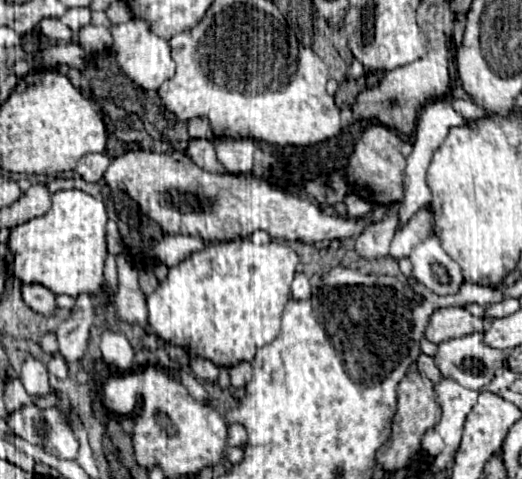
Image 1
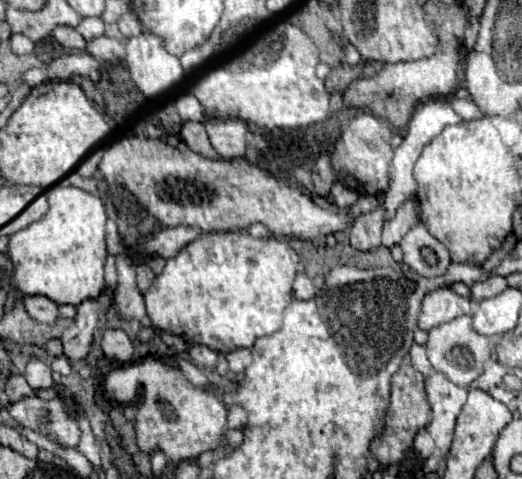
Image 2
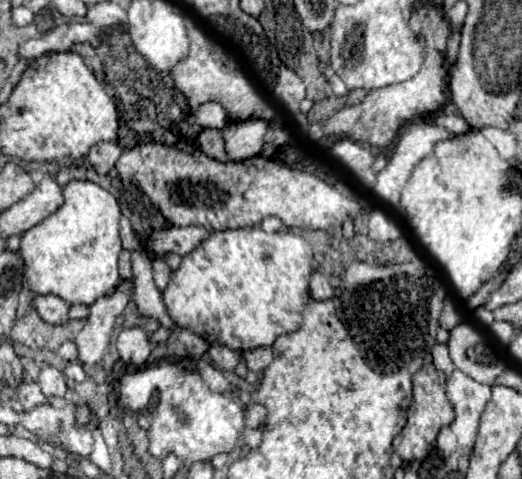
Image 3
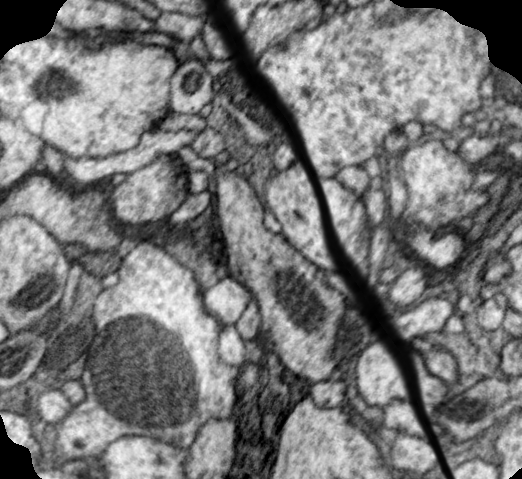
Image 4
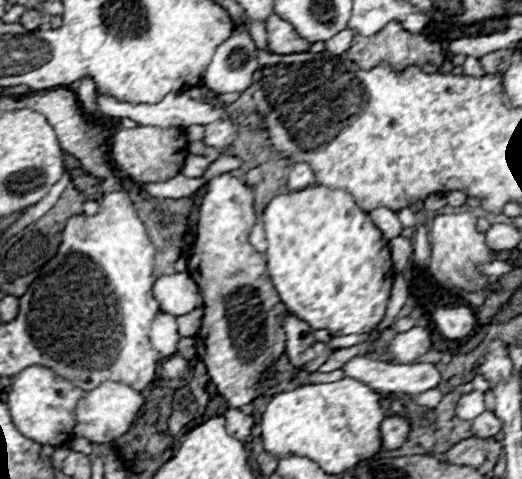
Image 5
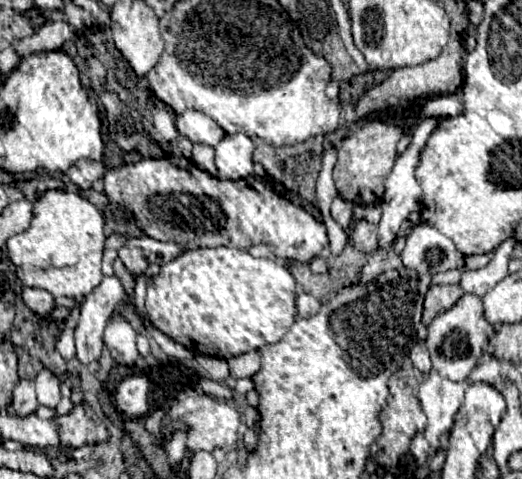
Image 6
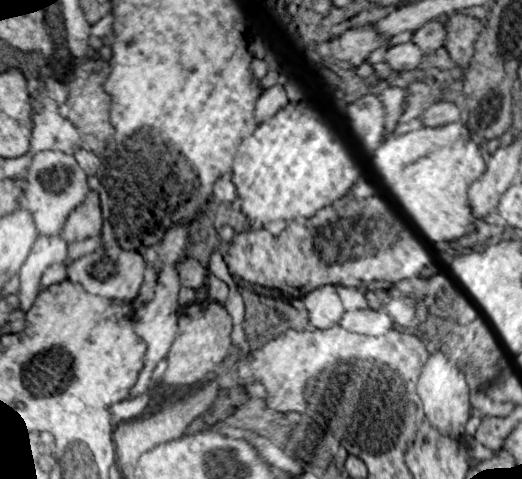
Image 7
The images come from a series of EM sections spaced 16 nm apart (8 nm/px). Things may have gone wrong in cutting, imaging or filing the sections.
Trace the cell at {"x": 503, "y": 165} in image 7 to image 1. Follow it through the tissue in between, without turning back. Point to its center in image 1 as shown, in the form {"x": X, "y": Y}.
{"x": 35, "y": 203}

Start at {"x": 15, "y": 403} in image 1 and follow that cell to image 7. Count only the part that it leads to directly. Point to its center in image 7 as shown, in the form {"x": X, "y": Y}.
{"x": 430, "y": 35}

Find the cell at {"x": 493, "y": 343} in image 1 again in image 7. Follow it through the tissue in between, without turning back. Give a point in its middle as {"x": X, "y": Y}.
{"x": 10, "y": 241}

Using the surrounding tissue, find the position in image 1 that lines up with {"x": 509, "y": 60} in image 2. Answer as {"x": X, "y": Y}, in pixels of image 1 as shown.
{"x": 497, "y": 54}

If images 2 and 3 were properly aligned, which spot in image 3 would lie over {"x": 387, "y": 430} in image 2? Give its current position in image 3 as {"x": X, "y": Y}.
{"x": 410, "y": 428}

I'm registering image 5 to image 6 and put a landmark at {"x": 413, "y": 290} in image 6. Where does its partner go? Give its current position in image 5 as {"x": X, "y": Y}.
{"x": 275, "y": 69}

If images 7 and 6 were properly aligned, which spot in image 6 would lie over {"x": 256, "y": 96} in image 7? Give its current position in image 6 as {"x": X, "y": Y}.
{"x": 258, "y": 374}

